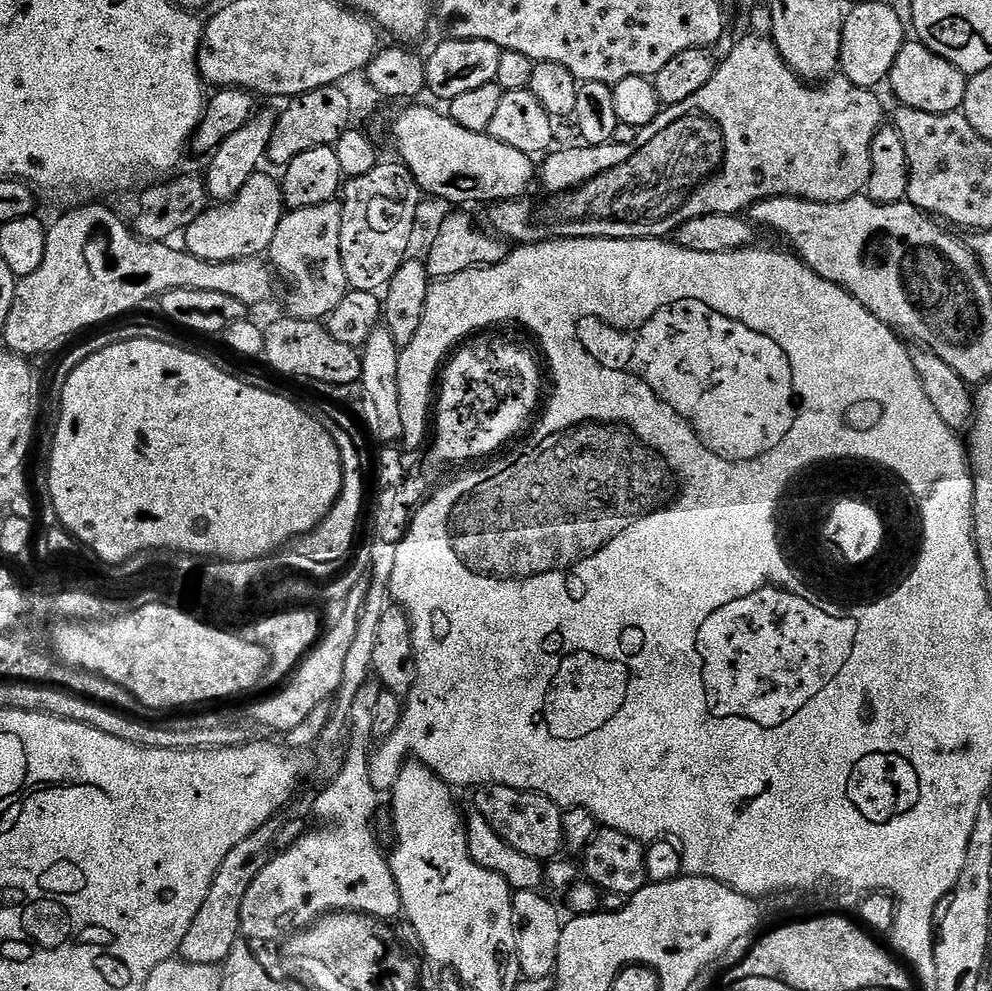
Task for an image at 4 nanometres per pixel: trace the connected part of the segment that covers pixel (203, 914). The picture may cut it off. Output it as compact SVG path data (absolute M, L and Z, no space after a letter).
M268 821L252 835L234 846L223 859L223 864L210 886L210 894L206 894L206 902L202 902L202 910L198 910L198 918L186 930L186 938L182 942L179 955L195 964L223 965L228 955L241 939L240 915L242 914L242 898L246 898L246 890L262 874L274 855L280 826L277 821Z

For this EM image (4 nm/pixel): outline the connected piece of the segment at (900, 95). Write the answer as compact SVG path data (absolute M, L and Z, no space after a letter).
M905 43L896 65L892 68L890 85L892 84L893 94L905 104L905 109L914 112L946 114L963 109L969 77L954 67L948 61L947 55L933 50L927 43L924 44Z

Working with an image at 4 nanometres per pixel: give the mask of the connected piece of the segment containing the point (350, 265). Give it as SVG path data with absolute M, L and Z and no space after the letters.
M397 166L388 172L388 177L377 175L359 181L360 193L356 201L346 208L344 222L344 265L348 271L349 285L358 292L379 293L387 289L389 282L398 274L398 270L409 259L408 247L412 244L412 235L416 232L416 219L420 216L420 183L412 177L409 168Z

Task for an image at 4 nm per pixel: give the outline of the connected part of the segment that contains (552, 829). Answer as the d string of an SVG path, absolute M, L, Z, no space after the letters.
M485 784L475 789L475 811L484 815L496 828L496 833L514 850L541 862L561 855L564 844L564 812L548 796L526 790L514 790L501 784Z

